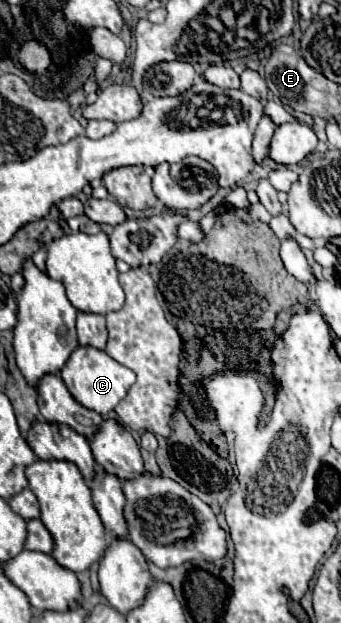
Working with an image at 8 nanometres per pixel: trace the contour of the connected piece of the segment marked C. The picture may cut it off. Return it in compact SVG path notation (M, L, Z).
M77 347L59 375L67 385L69 393L73 395L73 399L77 399L77 403L81 403L91 411L97 411L99 415L107 415L109 411L113 411L117 403L125 399L127 391L135 383L135 373L131 369L119 365L105 351L93 347Z

